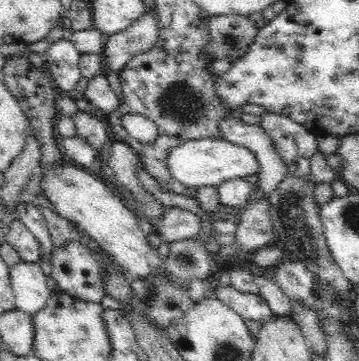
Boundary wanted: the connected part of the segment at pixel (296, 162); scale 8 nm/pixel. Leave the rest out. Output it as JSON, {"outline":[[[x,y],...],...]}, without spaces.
{"outline":[[[275,113],[260,117],[260,127],[275,142],[277,152],[287,164],[288,173],[305,179],[310,171],[309,159],[319,151],[317,136],[289,117]]]}

